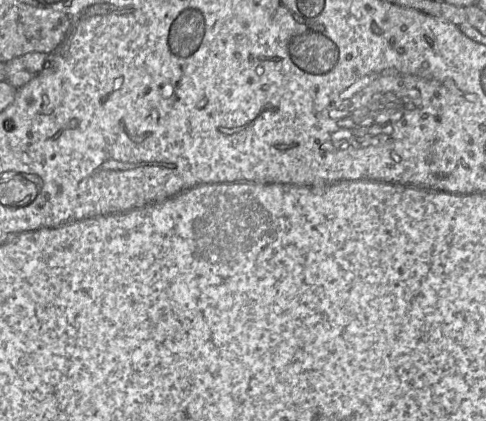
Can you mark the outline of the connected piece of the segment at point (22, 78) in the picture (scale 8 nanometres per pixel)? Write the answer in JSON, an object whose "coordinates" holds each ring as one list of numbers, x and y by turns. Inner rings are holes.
{"coordinates":[[31,52,16,57,5,63,5,81,16,89,32,81,48,65,48,54,43,52]]}

